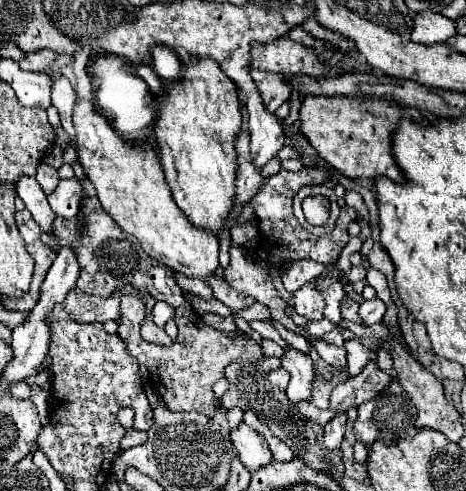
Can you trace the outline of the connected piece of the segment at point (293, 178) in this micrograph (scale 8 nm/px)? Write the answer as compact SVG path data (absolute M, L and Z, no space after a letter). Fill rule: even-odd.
M308 166L308 168L300 170L300 172L280 170L278 174L266 178L262 182L260 190L250 200L250 204L254 208L254 214L258 218L258 242L250 250L250 254L244 254L240 244L230 246L230 258L232 260L230 260L228 270L224 272L224 280L234 290L252 296L256 302L262 302L272 312L272 320L280 322L284 328L288 328L288 330L292 330L296 334L302 334L302 336L306 336L306 330L302 326L294 324L292 318L284 312L288 304L286 304L286 300L282 300L278 296L268 268L282 268L288 262L304 260L304 258L310 258L310 260L320 262L320 264L330 264L332 260L336 260L340 256L340 250L348 242L348 226L350 226L350 222L354 222L358 218L358 212L354 208L342 206L340 208L340 218L336 220L336 228L332 230L332 234L326 234L326 236L320 236L320 238L314 236L314 234L308 234L298 224L296 216L292 214L292 198L296 196L296 192L302 186L308 186L308 184L324 184L324 182L328 182L328 172L324 168L320 168L320 166Z

